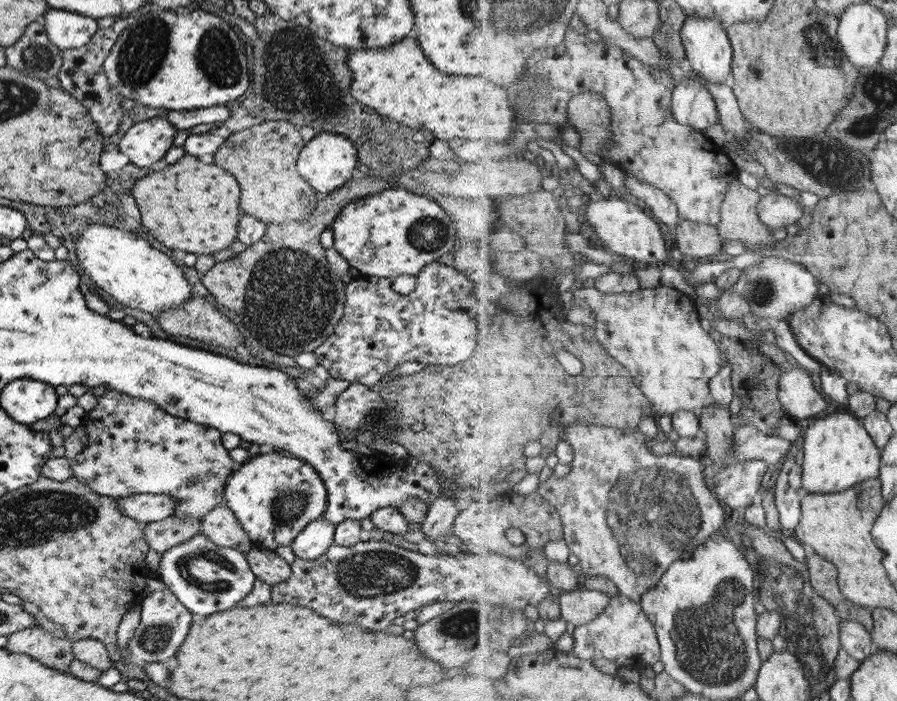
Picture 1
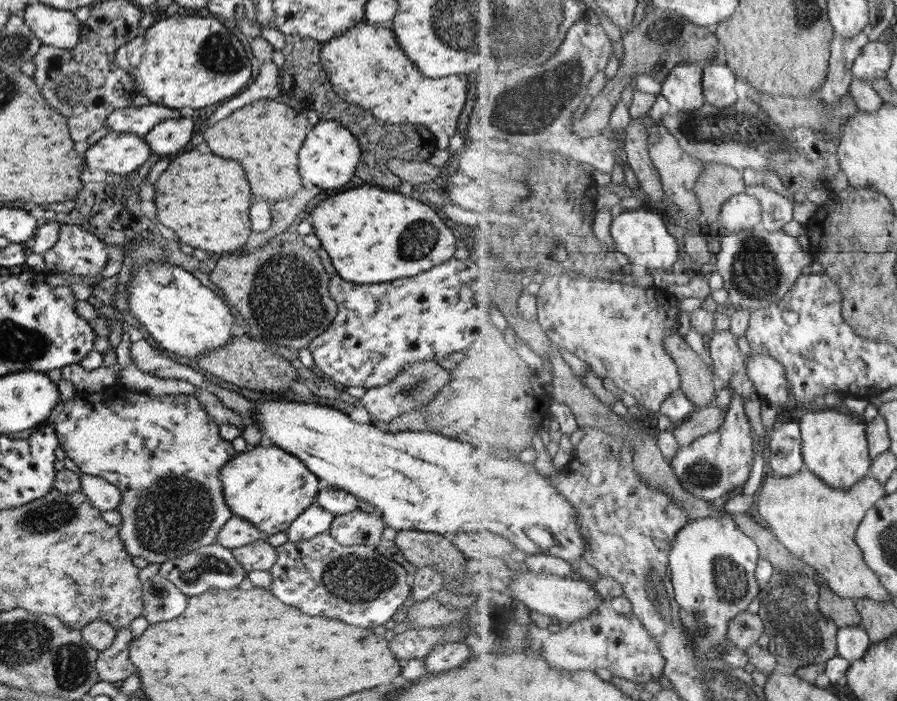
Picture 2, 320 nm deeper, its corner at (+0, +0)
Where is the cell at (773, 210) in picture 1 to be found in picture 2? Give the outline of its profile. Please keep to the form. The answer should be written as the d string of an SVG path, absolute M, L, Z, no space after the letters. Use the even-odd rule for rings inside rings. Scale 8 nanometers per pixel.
M745 192L732 196L723 203L715 230L726 234L738 231L748 233L758 221L762 222L762 206L754 196Z

